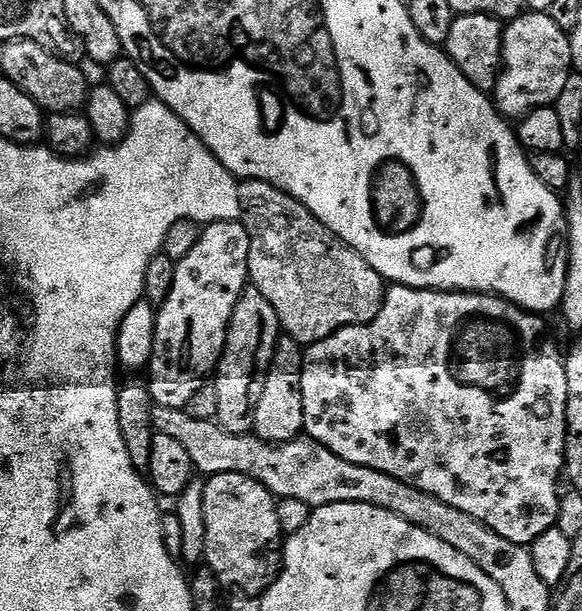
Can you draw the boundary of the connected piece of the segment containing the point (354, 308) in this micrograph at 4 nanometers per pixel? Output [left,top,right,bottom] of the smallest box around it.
[237,178,387,348]

